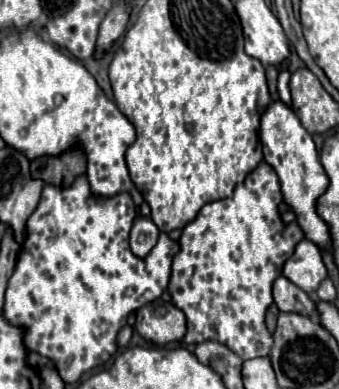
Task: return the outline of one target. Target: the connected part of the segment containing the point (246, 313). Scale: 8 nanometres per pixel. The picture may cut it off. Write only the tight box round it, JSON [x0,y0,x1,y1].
[168,160,304,360]

